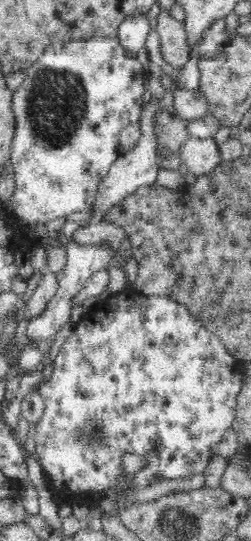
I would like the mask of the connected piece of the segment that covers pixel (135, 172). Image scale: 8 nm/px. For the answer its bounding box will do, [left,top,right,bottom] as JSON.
[85,96,163,227]

